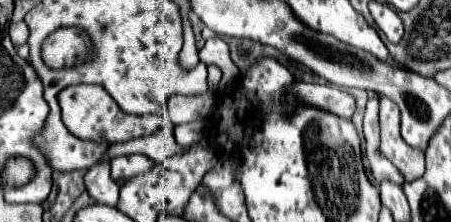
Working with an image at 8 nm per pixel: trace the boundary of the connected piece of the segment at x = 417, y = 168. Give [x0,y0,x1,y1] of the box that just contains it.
[380,95,424,181]

